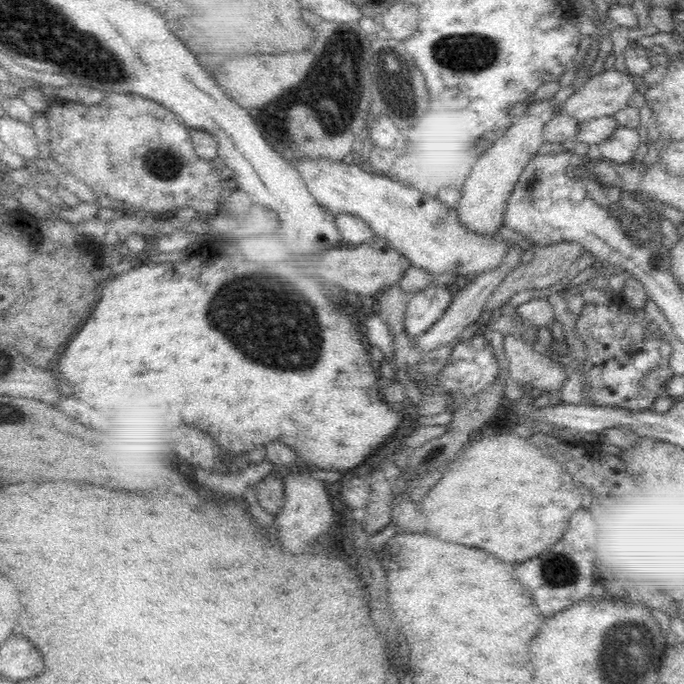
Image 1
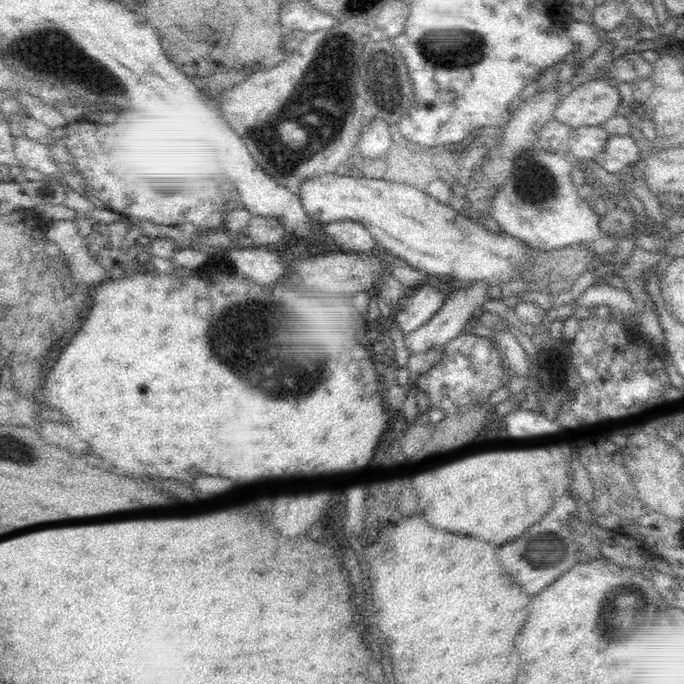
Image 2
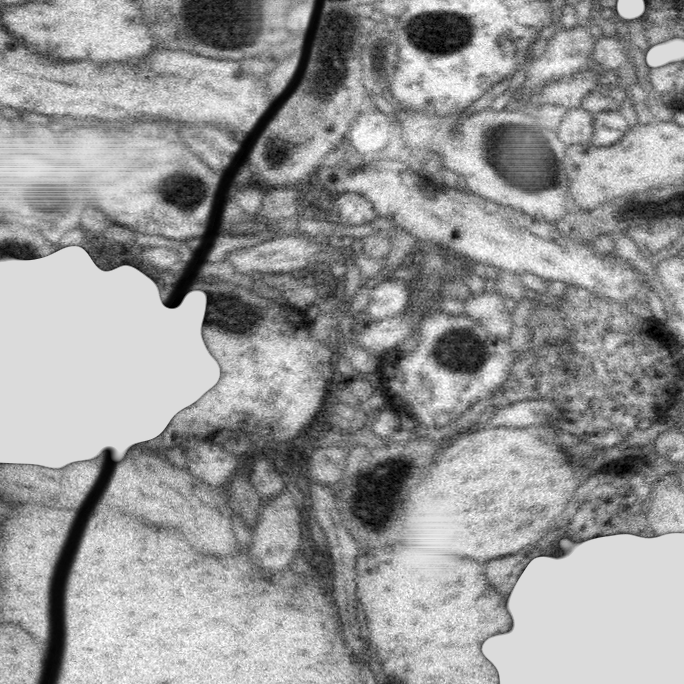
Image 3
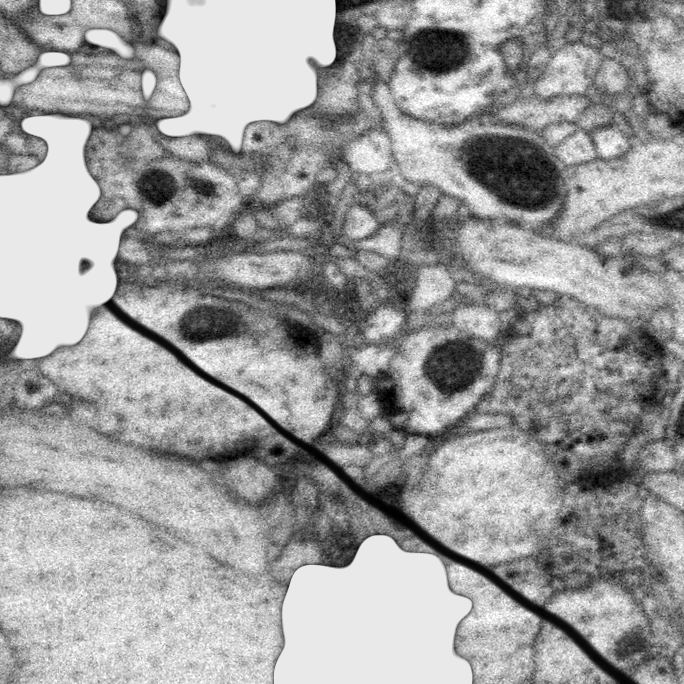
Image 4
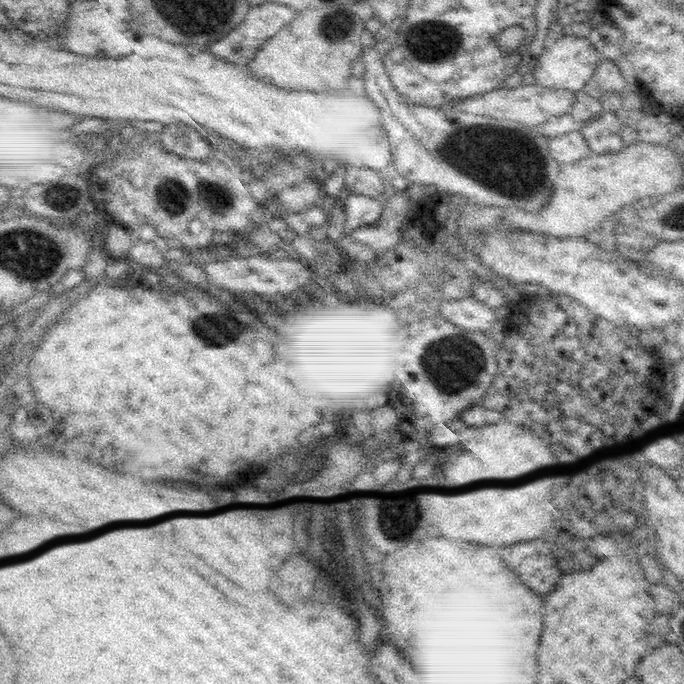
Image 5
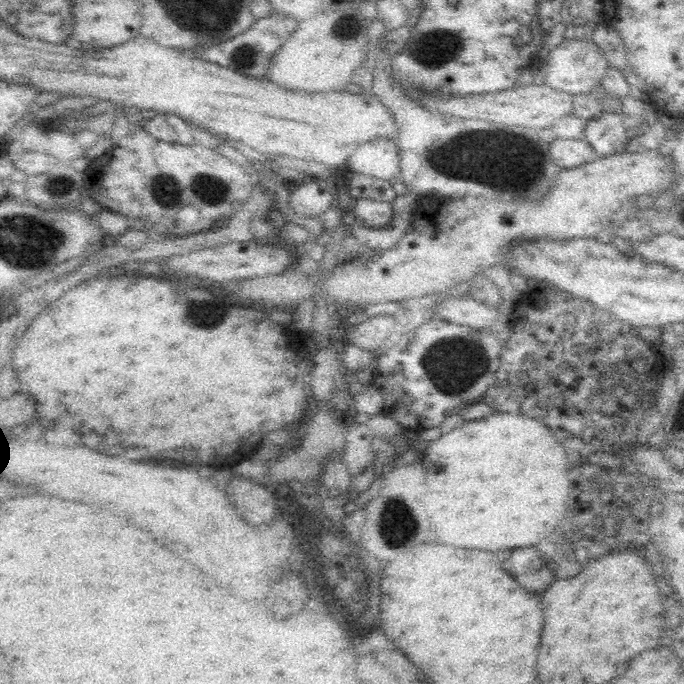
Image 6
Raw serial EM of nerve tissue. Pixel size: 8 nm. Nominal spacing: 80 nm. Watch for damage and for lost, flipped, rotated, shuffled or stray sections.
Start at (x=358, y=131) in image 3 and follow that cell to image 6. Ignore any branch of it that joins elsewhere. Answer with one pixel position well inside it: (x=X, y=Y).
(x=380, y=159)

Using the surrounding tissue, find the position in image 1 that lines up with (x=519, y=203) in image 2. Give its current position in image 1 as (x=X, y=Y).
(x=521, y=200)

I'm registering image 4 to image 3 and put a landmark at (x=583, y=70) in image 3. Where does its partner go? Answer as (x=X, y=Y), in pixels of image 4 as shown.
(x=586, y=88)

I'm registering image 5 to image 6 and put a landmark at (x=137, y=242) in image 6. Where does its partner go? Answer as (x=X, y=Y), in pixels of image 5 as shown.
(x=146, y=255)

